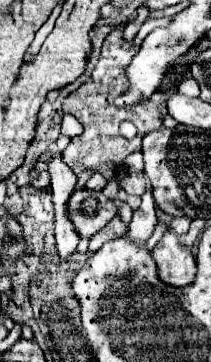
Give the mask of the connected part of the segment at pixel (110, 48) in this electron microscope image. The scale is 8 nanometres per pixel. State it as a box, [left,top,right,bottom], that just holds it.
[62,27,176,169]

